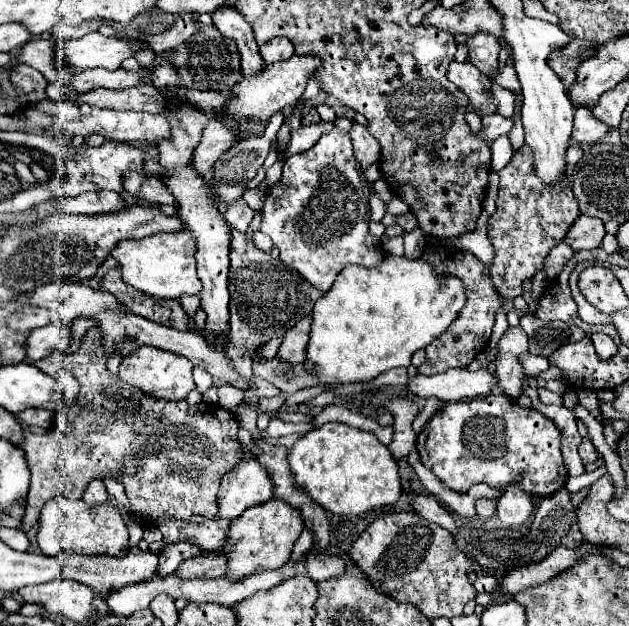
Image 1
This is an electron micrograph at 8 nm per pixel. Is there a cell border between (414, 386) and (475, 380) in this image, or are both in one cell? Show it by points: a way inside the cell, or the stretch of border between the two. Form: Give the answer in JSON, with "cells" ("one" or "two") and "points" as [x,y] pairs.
{"cells":"one","points":[[443,384]]}

